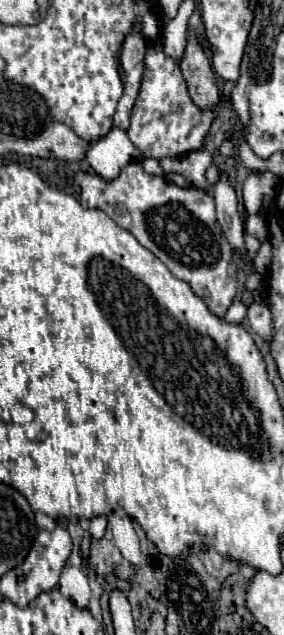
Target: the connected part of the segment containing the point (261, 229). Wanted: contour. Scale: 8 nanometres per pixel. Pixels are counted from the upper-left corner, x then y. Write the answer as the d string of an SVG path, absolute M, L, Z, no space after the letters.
M248 215L248 217L246 217L246 233L248 233L248 235L254 235L260 243L268 241L266 223L264 223L258 215Z

